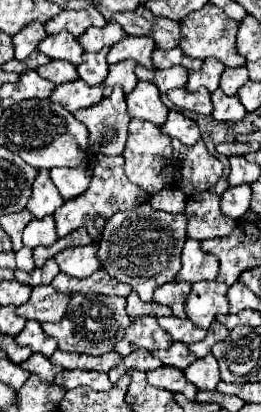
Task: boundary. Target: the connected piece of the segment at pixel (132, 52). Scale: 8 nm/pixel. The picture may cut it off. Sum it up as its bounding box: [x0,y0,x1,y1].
[107,35,155,69]

